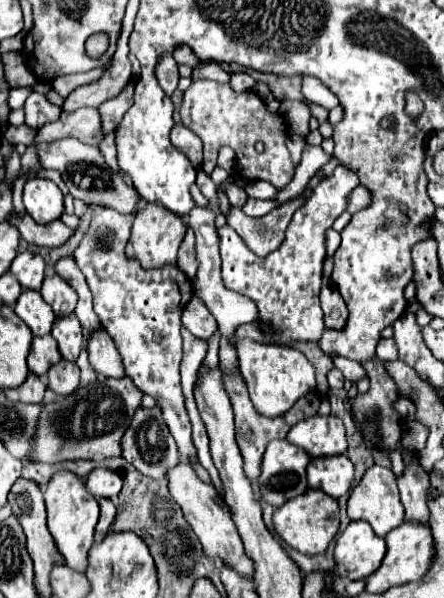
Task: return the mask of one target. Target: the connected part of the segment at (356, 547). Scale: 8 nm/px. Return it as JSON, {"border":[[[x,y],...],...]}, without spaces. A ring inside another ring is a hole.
{"border":[[[351,521],[337,539],[337,575],[347,579],[367,579],[385,557],[385,541],[379,539],[367,521]]]}

